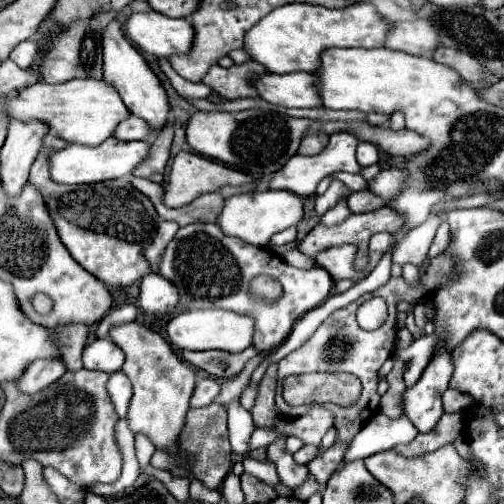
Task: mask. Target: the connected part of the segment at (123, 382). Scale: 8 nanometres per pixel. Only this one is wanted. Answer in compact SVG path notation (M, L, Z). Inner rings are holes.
M116 371L110 375L108 379L108 395L110 395L110 401L118 413L120 419L126 419L126 413L128 413L128 403L132 399L132 385L128 381L128 377L122 373L122 371Z

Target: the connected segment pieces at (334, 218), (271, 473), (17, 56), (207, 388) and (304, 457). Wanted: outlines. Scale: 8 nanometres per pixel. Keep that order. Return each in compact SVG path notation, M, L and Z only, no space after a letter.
M338 201L338 205L334 205L334 207L322 217L322 223L324 223L324 225L338 225L338 223L346 221L350 215L351 212L347 206L347 202Z
M249 456L242 461L244 471L254 475L258 479L272 485L278 493L278 497L290 496L292 494L288 487L285 487L277 474L276 466L271 461L261 462Z
M22 41L12 53L10 53L10 59L20 67L20 69L28 69L32 65L36 57L36 41Z
M202 377L194 389L194 395L190 399L192 407L206 407L210 403L216 401L216 397L220 395L220 385L218 381L210 379L210 377Z
M306 445L306 447L302 447L300 451L294 453L294 461L300 463L300 465L308 465L318 453L320 453L320 447L316 447L316 445Z

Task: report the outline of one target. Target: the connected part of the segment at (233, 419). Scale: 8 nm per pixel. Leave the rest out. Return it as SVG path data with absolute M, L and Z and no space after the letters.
M232 403L228 405L228 431L230 431L230 445L232 451L238 455L248 455L248 439L254 431L254 421L250 411L246 411L244 407L240 407L240 403Z

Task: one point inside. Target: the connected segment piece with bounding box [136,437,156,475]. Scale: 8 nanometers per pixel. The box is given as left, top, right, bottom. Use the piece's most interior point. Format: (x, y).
(144, 449)

